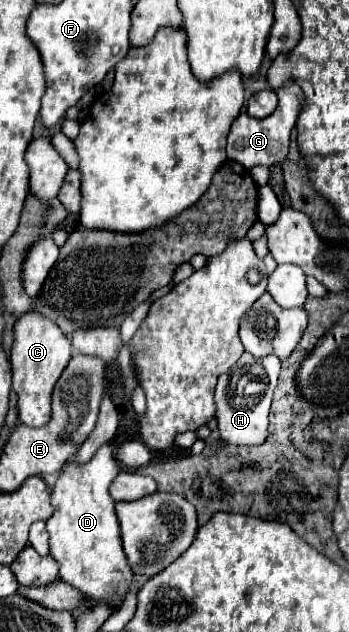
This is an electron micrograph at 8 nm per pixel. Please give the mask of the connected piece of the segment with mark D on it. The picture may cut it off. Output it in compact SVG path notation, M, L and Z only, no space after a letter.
M112 444L100 448L84 466L66 462L52 490L54 514L46 522L50 534L50 556L58 562L60 580L82 592L82 596L90 598L94 604L106 604L108 600L112 610L122 606L122 598L134 580L126 554L122 554L118 518L108 494L108 486L118 472L120 466L112 454Z

